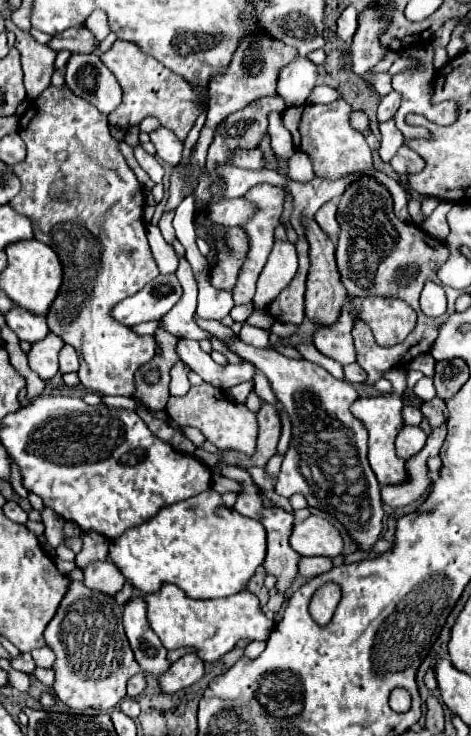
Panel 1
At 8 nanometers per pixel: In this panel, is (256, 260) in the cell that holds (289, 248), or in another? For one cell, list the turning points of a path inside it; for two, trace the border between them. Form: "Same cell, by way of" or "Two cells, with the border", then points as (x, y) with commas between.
Two cells, with the border (252, 303), (256, 293), (256, 283), (273, 250), (274, 239)

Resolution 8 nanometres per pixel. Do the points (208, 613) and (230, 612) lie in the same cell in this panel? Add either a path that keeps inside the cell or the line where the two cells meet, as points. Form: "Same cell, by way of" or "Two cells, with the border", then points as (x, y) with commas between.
Same cell, by way of (222, 611)

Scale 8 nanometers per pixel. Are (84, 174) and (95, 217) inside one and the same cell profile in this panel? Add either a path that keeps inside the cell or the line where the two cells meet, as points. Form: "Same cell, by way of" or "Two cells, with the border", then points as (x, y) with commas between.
Same cell, by way of (93, 207)

